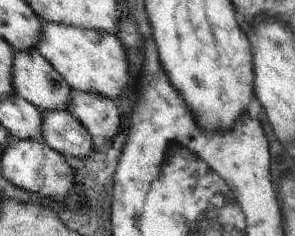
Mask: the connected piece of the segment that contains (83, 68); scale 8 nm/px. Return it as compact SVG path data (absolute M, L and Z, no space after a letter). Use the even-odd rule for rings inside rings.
M43 22L41 41L36 48L74 91L94 92L111 100L125 97L128 61L116 35L68 24Z

